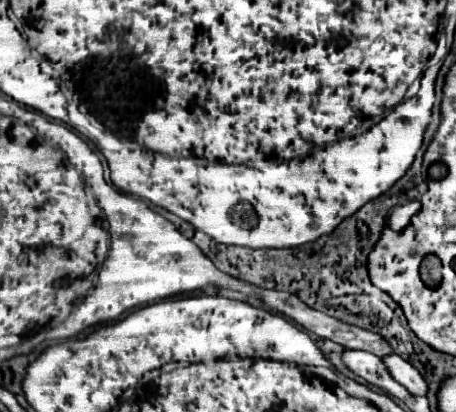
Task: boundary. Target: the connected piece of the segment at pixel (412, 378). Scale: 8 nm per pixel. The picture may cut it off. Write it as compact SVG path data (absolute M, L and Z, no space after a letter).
M390 354L390 356L382 356L382 362L386 362L386 370L390 372L390 376L394 376L394 380L398 380L410 394L426 396L428 386L418 374L418 370L412 364L408 364L408 360L404 360L398 354Z

